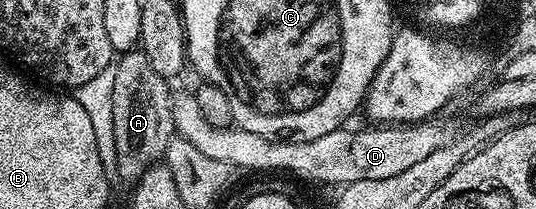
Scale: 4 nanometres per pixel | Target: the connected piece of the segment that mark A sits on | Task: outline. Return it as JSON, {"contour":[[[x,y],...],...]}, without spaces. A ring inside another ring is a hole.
{"contour":[[[143,49],[123,51],[115,59],[114,88],[113,88],[113,118],[114,118],[114,148],[116,149],[116,175],[129,184],[139,182],[140,177],[163,159],[168,142],[176,134],[174,112],[172,111],[173,91],[168,91],[169,79],[158,76],[153,65],[145,56]]]}

